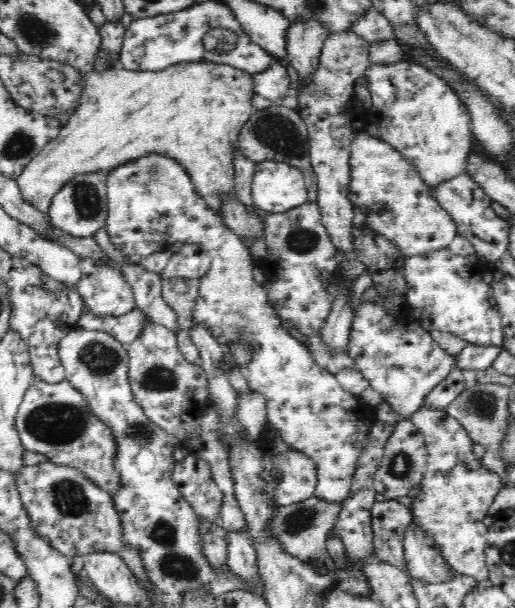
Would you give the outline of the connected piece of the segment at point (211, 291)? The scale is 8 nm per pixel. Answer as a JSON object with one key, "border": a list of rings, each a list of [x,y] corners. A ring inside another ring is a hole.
{"border":[[[149,153],[148,155],[141,156],[141,158],[136,159],[137,160],[131,160],[129,164],[121,164],[119,168],[113,168],[113,172],[109,172],[107,175],[106,191],[108,198],[108,217],[106,218],[106,230],[111,238],[111,243],[115,245],[115,248],[119,250],[121,254],[128,256],[133,264],[139,264],[143,259],[146,259],[153,253],[169,249],[171,245],[177,241],[187,244],[199,244],[202,249],[207,252],[207,254],[211,257],[212,263],[210,269],[205,273],[205,276],[200,278],[200,289],[195,308],[192,310],[192,321],[197,326],[208,328],[220,344],[231,344],[231,342],[235,342],[235,340],[242,340],[242,342],[250,344],[250,348],[253,349],[254,355],[252,356],[247,369],[244,371],[245,377],[249,388],[263,394],[266,398],[267,422],[269,422],[272,428],[278,431],[280,437],[289,446],[295,450],[303,452],[303,454],[309,456],[309,458],[316,462],[317,486],[315,495],[317,495],[319,499],[331,503],[340,503],[341,501],[344,501],[351,493],[350,488],[353,482],[353,474],[355,474],[355,470],[357,470],[357,460],[359,460],[359,456],[361,456],[361,448],[363,448],[363,444],[367,442],[367,439],[365,438],[367,438],[367,434],[369,432],[367,424],[364,424],[363,420],[357,416],[359,408],[361,408],[361,406],[359,406],[361,402],[358,400],[358,397],[345,391],[345,389],[343,389],[343,387],[338,383],[334,374],[329,373],[329,371],[324,370],[324,368],[321,368],[321,366],[315,363],[315,359],[311,356],[311,351],[309,351],[307,346],[295,339],[287,331],[287,329],[285,329],[285,327],[283,328],[281,325],[281,319],[279,319],[279,315],[277,315],[277,311],[275,311],[273,306],[271,306],[271,303],[269,303],[265,287],[263,287],[263,284],[257,283],[257,281],[255,281],[255,277],[253,277],[255,270],[249,248],[245,247],[244,241],[241,240],[241,237],[235,234],[235,232],[232,232],[232,230],[224,223],[221,215],[217,215],[217,211],[213,211],[213,209],[205,203],[205,199],[197,193],[197,189],[191,181],[191,176],[187,175],[185,168],[182,168],[182,165],[179,164],[177,160],[174,160],[174,158],[169,158],[159,153]]]}

